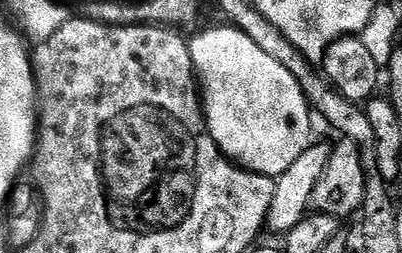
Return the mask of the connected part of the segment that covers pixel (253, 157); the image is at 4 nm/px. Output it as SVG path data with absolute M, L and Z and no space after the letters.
M223 24L224 26L216 26L213 30L204 30L196 39L191 39L190 49L192 52L192 68L198 79L198 89L202 95L202 109L204 112L204 120L208 123L208 131L210 136L218 144L218 148L224 154L225 158L231 160L235 165L251 170L254 174L264 174L268 178L277 179L281 174L286 172L286 168L290 168L290 164L294 164L294 160L298 160L302 156L302 152L306 152L306 148L313 145L312 138L312 118L313 111L310 109L308 99L305 98L302 88L298 84L298 80L294 80L294 76L285 66L278 64L278 60L266 56L266 52L262 52L262 48L258 48L258 44L254 44L254 40L250 40L250 36L246 36L242 31L237 30L231 24Z

